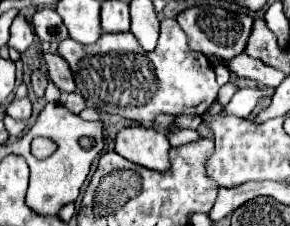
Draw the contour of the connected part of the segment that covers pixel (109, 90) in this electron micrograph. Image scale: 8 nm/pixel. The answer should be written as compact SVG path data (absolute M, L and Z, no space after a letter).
M174 18L162 20L158 46L152 52L146 52L132 32L118 32L102 34L100 40L90 46L66 38L58 46L58 54L70 64L76 88L86 98L88 106L128 120L154 120L160 112L172 116L202 116L218 94L218 82L210 60L188 48L186 34L178 28Z

